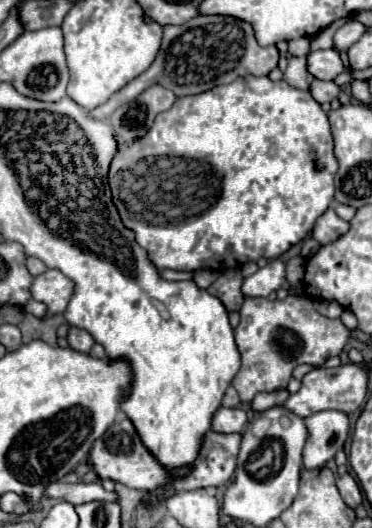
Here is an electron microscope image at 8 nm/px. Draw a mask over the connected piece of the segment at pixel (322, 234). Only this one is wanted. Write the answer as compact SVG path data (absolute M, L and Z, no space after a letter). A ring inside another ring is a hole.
M329 209L325 215L321 215L321 219L317 219L315 229L313 229L313 237L321 243L327 245L335 239L339 239L341 235L345 235L349 231L349 221L343 221L335 215L333 209Z

